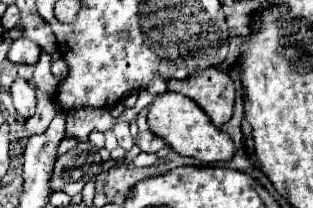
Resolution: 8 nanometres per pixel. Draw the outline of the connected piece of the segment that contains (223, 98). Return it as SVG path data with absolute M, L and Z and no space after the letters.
M209 67L199 71L197 75L191 75L187 79L169 79L167 81L167 89L181 93L189 99L193 99L213 121L213 125L223 125L231 119L233 115L233 101L235 101L235 83L231 81L231 77L227 73L219 73L217 67Z

